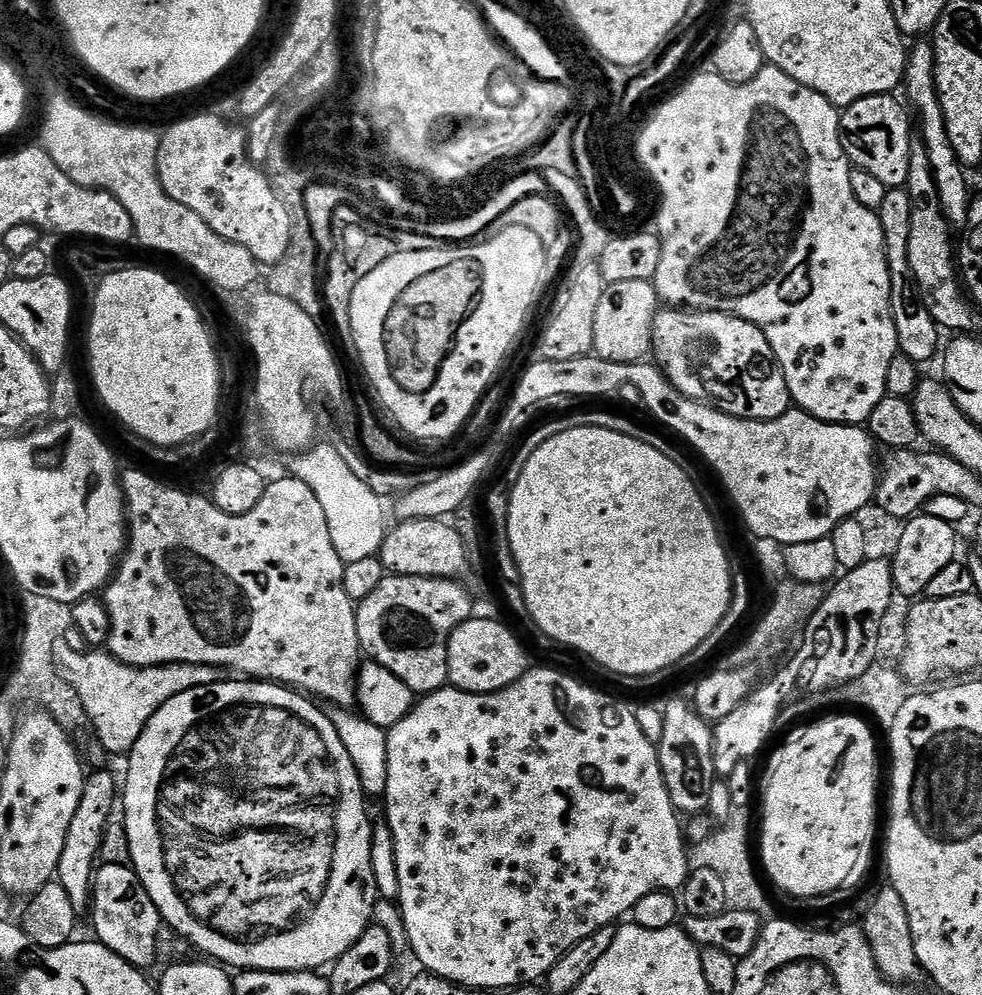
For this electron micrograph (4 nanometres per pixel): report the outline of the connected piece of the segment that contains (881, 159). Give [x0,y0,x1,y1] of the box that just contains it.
[840,94,914,189]

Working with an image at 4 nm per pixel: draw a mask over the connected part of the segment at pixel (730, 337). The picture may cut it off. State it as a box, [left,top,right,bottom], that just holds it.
[651,311,793,420]

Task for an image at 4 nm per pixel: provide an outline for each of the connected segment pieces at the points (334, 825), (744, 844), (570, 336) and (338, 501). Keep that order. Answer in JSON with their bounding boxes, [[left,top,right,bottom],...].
[[122,678,378,972],[694,802,768,914],[539,260,604,362],[290,443,386,564]]

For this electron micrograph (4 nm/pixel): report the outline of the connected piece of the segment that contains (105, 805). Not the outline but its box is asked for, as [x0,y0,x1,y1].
[55,770,118,918]

